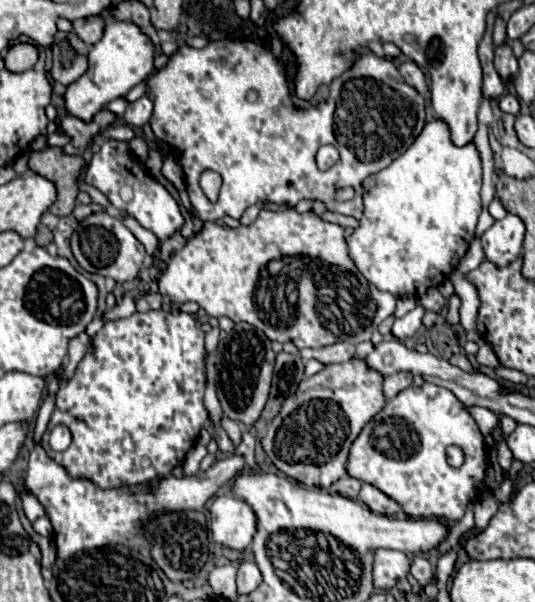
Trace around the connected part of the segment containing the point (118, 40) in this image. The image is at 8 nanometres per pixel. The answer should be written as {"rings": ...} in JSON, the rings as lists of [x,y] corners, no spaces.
{"rings":[[[110,20],[104,26],[104,36],[90,48],[88,72],[66,88],[66,110],[82,120],[92,120],[92,116],[102,110],[108,102],[126,96],[130,88],[144,82],[154,70],[154,44],[152,40],[134,24],[124,20]]]}

